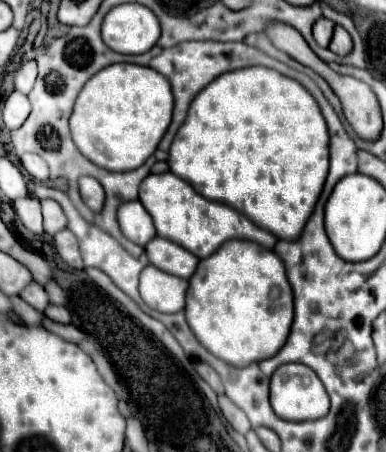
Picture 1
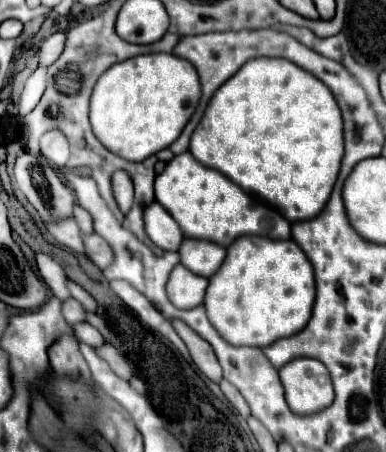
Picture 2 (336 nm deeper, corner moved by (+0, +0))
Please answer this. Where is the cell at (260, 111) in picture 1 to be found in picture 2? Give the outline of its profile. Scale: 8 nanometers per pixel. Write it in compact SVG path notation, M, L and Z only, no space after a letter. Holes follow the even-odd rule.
M260 57L242 65L242 69L214 93L192 135L190 153L202 165L224 173L246 193L264 197L278 207L288 221L314 219L330 199L344 157L342 113L332 91L310 71L302 71L302 67L286 59Z

